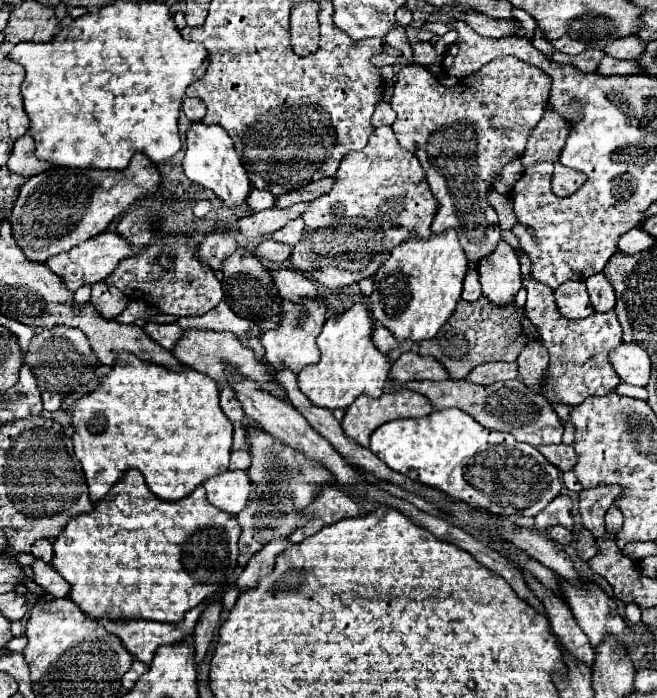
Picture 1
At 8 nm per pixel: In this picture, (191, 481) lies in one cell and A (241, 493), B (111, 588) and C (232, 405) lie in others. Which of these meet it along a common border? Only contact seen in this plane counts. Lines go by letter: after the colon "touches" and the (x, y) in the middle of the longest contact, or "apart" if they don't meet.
A: touches (213, 475)
B: touches (147, 486)
C: touches (221, 407)

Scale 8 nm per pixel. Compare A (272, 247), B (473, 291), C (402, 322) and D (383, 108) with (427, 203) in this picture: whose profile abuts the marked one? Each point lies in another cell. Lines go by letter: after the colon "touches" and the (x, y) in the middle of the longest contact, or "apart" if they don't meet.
A: touches (291, 253)
B: apart
C: touches (399, 245)
D: touches (382, 125)

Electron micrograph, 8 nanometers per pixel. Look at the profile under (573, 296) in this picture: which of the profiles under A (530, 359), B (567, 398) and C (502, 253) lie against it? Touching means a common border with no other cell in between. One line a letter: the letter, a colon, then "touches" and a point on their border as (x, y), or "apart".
A: apart
B: touches (563, 314)
C: apart

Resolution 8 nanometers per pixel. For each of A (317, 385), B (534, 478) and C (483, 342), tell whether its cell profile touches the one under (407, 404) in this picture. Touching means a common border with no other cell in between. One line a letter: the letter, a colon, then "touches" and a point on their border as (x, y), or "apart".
A: touches (368, 395)
B: touches (394, 420)
C: apart

